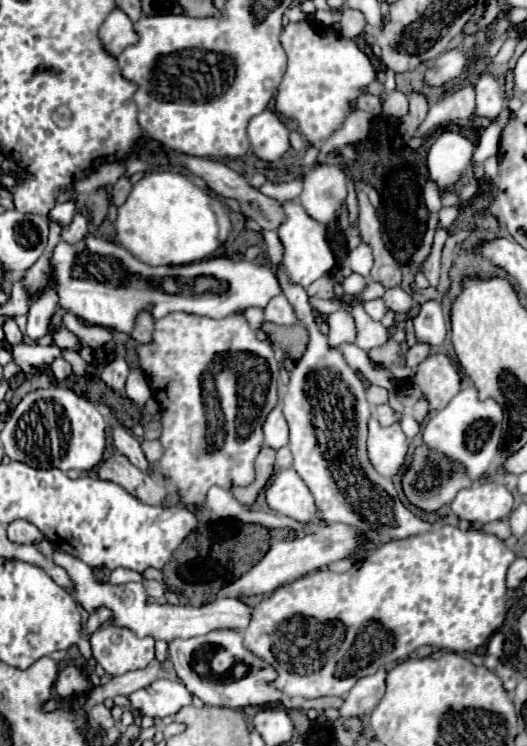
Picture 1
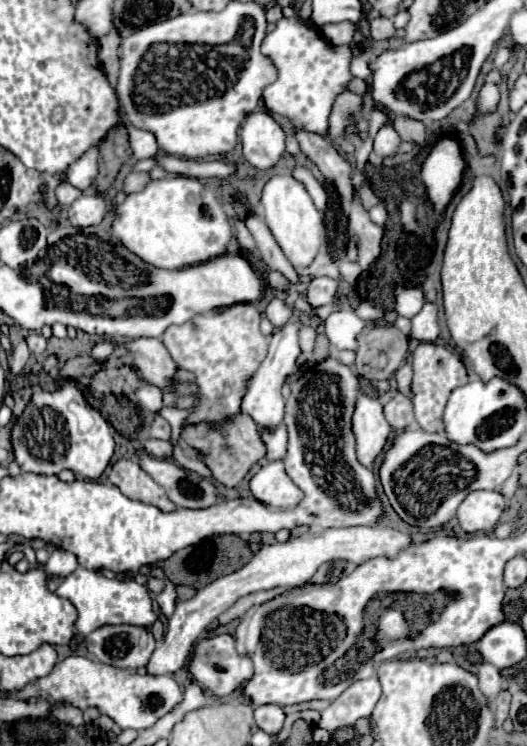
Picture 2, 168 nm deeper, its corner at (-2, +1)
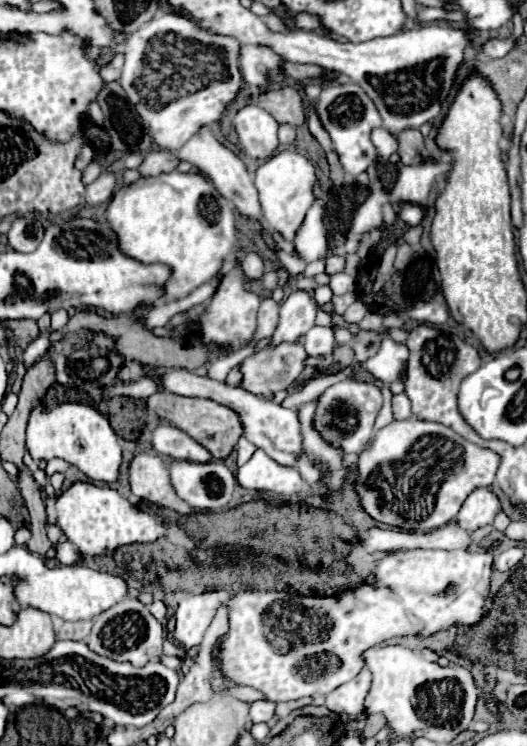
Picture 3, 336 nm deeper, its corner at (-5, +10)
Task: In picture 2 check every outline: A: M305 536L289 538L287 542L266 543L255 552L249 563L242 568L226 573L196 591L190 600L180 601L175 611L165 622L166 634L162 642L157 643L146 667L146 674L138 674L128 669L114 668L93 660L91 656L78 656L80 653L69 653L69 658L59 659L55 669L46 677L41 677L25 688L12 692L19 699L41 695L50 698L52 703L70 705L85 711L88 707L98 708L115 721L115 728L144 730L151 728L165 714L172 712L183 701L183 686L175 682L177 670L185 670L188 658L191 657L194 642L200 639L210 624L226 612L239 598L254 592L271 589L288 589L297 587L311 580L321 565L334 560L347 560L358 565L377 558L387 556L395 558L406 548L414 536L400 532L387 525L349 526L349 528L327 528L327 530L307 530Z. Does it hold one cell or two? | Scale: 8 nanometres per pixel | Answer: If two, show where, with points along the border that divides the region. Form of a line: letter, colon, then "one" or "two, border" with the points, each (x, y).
A: two, border (146, 673), (151, 675), (168, 673), (176, 676)

